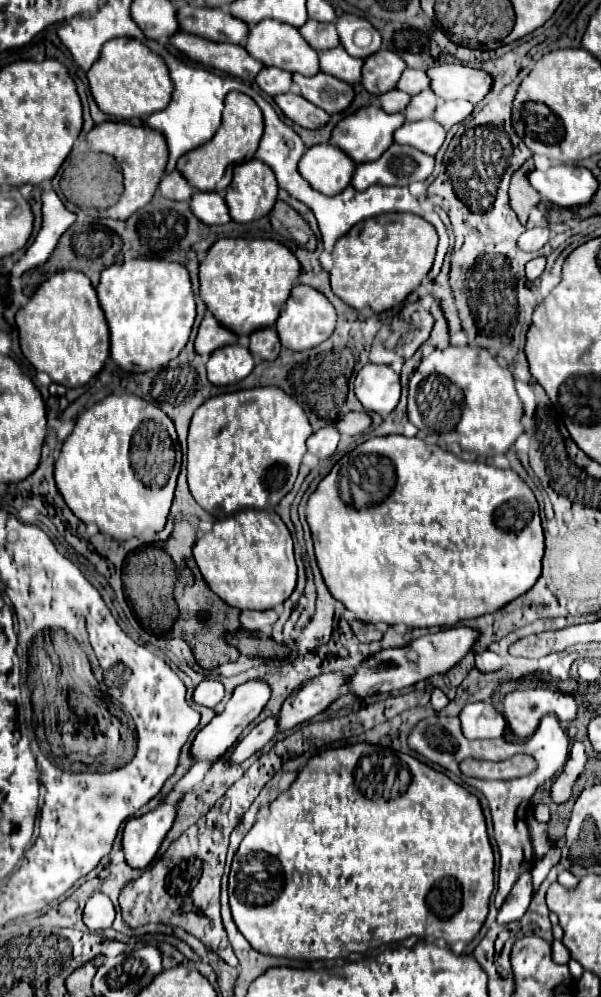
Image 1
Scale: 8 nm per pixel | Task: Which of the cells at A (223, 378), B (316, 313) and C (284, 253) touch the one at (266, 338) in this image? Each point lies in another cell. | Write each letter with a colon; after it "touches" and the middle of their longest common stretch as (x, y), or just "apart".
A: touches (252, 354)
B: touches (278, 335)
C: touches (261, 327)

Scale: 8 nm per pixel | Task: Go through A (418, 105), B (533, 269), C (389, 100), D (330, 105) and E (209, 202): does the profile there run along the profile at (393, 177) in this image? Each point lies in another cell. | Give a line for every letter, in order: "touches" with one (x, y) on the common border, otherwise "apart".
A: apart
B: apart
C: apart
D: apart
E: apart

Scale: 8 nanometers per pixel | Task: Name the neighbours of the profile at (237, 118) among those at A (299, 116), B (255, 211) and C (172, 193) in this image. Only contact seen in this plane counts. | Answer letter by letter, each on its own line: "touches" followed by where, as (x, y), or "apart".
A: apart
B: touches (233, 167)
C: touches (185, 178)

